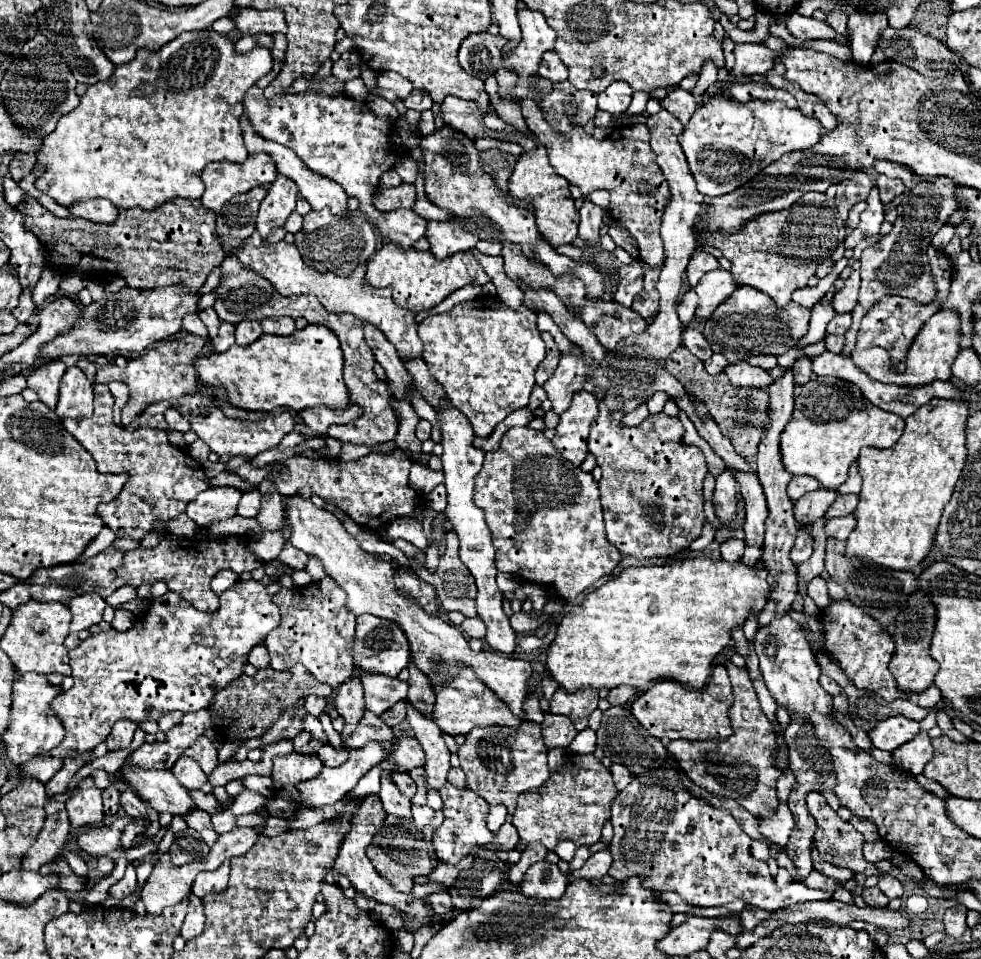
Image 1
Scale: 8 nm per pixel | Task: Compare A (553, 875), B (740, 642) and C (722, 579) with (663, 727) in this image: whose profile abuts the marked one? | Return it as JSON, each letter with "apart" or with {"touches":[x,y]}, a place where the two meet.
{"A":"apart","B":"apart","C":{"touches":[680,683]}}

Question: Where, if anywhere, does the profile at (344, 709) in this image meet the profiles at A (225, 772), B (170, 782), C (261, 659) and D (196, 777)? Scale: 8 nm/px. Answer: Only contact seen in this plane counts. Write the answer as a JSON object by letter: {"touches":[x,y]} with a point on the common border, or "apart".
{"A":"apart","B":"apart","C":"apart","D":"apart"}

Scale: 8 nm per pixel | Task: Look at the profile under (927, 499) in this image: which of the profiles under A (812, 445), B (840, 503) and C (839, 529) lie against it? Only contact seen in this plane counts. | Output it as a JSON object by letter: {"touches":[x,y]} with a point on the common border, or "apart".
{"A":{"touches":[886,447]},"B":{"touches":[857,503]},"C":{"touches":[854,527]}}

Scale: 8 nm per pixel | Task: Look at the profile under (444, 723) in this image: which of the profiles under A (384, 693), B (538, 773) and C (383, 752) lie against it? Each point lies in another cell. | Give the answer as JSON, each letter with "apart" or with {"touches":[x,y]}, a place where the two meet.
{"A":"apart","B":{"touches":[495,724]},"C":"apart"}

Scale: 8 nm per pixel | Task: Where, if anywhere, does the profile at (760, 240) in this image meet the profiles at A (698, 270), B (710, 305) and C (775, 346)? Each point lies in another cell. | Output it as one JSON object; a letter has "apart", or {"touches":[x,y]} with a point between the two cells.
{"A":{"touches":[729,261]},"B":{"touches":[733,278]},"C":{"touches":[767,295]}}

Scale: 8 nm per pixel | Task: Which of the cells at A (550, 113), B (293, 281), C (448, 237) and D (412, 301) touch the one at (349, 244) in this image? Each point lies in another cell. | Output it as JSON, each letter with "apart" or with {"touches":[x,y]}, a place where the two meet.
{"A":"apart","B":{"touches":[318,269]},"C":"apart","D":{"touches":[373,255]}}

